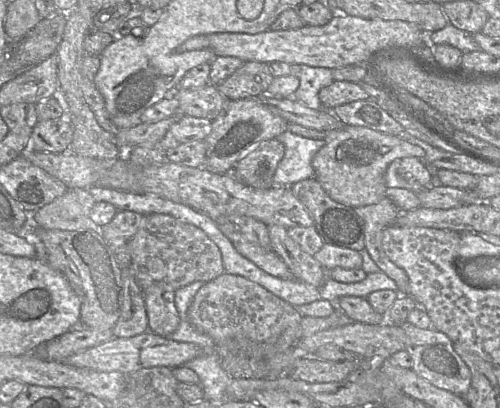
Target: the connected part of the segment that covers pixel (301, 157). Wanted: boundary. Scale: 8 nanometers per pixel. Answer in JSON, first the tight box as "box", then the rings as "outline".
{"box":[274,130,324,187],"outline":[[[289,130],[276,137],[285,148],[284,156],[274,174],[274,184],[291,187],[293,184],[314,177],[311,165],[313,156],[324,145],[324,140],[313,140]]]}

